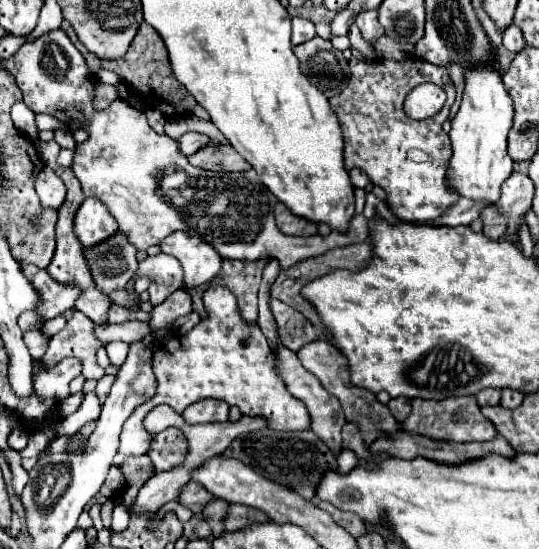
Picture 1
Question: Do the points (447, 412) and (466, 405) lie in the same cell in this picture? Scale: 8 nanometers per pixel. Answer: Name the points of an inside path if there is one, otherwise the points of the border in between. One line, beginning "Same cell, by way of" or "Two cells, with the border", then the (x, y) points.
Same cell, by way of (456, 404)

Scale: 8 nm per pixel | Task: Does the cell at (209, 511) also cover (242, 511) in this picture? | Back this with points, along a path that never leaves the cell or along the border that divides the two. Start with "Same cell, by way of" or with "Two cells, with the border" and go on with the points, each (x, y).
Two cells, with the border (225, 531), (224, 525), (222, 523), (223, 519), (225, 518), (225, 513), (228, 511), (229, 503)

